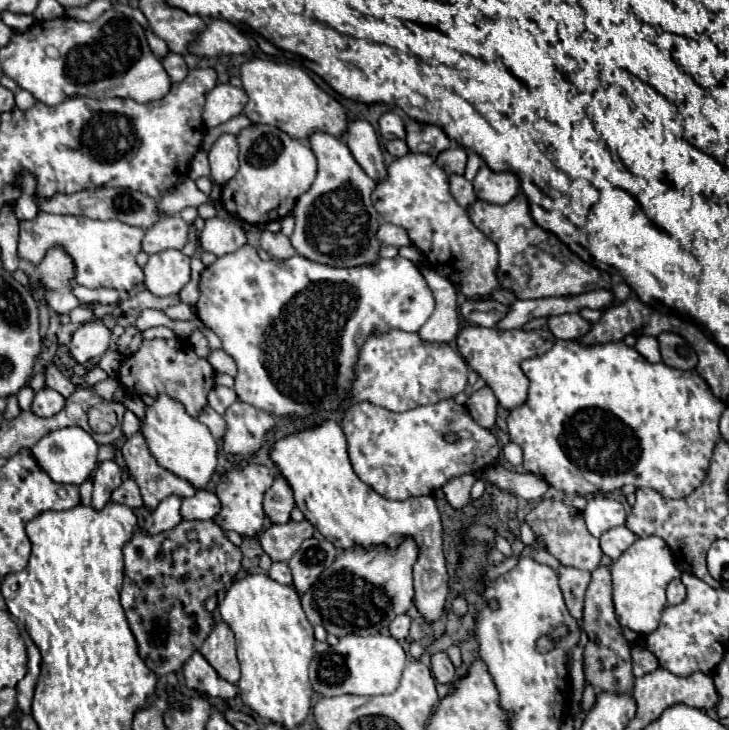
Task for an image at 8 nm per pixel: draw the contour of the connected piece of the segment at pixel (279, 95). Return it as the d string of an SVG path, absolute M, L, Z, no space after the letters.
M252 58L240 66L240 80L244 92L248 94L244 114L252 122L276 126L296 140L306 140L316 130L332 136L344 136L348 124L346 110L322 88L318 88L304 70L282 62Z

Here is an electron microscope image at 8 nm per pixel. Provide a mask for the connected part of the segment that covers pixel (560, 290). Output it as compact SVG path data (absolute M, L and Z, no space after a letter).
M522 192L502 206L478 200L476 204L472 204L472 208L468 208L468 214L470 214L470 220L476 224L476 228L482 230L498 246L500 264L498 264L496 274L498 274L502 288L514 292L520 300L574 296L574 294L582 294L592 288L608 290L612 286L610 274L590 264L584 264L552 232L540 228L532 220L528 212L528 200Z

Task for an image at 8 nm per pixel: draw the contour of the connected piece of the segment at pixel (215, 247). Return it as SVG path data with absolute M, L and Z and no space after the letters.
M208 218L204 230L200 232L200 246L214 256L230 254L246 244L246 234L240 226L228 224L220 218Z

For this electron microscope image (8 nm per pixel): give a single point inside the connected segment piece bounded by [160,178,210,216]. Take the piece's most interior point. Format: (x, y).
(186, 193)

